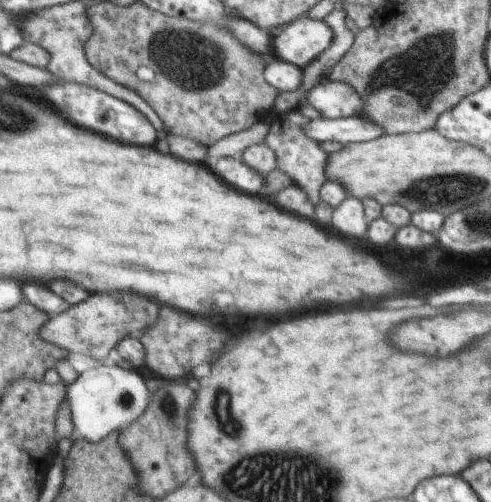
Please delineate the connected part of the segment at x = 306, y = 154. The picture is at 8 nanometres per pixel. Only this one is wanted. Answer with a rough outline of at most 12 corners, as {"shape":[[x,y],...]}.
{"shape":[[299,109],[276,113],[265,143],[315,204],[327,154]]}

